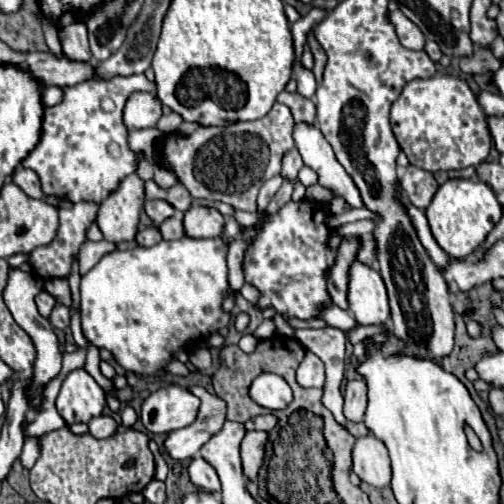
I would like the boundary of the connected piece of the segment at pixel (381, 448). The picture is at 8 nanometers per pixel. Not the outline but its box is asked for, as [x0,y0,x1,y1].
[353,432,391,486]

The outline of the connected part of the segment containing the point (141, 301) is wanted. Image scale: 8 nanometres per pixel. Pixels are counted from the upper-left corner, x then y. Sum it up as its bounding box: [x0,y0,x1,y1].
[81,236,229,374]

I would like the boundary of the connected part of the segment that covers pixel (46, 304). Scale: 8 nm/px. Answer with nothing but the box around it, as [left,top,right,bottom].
[35,292,57,318]

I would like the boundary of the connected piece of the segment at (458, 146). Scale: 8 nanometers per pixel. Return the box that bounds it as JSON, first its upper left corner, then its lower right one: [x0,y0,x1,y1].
[391,74,491,172]

